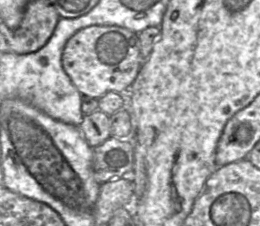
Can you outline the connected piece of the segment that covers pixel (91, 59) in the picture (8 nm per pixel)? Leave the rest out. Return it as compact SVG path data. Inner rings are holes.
M92 25L77 31L66 42L61 58L62 67L83 97L98 99L108 92L125 94L128 91L144 61L140 56L137 34L115 25Z

